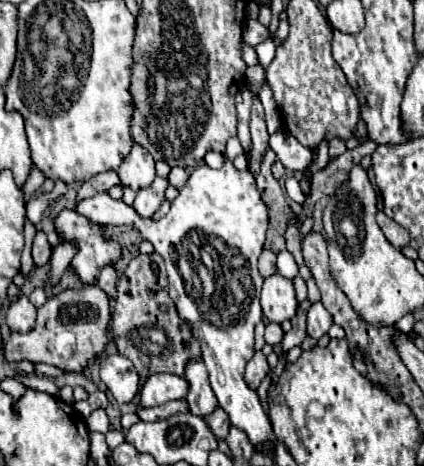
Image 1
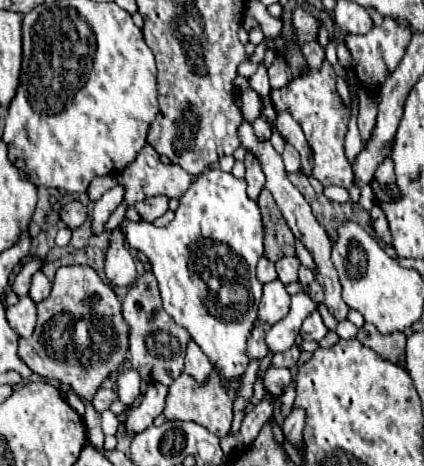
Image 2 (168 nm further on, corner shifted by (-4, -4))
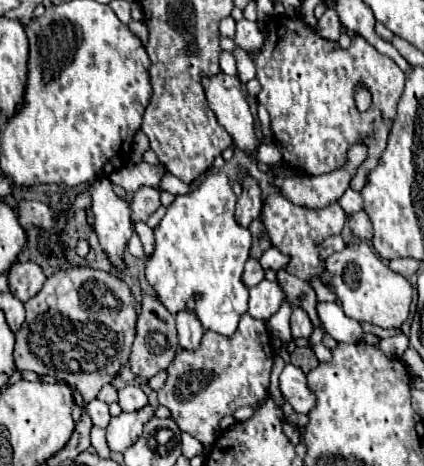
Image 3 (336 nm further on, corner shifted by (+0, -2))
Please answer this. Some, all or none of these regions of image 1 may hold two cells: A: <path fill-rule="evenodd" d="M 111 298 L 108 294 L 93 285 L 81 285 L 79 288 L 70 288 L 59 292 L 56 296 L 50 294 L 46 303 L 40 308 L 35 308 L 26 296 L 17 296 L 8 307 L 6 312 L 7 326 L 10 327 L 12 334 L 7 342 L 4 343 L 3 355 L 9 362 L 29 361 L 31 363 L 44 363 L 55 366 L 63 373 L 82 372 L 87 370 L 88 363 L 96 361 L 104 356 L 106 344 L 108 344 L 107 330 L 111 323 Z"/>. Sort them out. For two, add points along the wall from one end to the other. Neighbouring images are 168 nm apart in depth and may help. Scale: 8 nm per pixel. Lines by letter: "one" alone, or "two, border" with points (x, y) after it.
A: two, border (37, 309), (35, 321), (28, 331), (25, 333), (12, 333)

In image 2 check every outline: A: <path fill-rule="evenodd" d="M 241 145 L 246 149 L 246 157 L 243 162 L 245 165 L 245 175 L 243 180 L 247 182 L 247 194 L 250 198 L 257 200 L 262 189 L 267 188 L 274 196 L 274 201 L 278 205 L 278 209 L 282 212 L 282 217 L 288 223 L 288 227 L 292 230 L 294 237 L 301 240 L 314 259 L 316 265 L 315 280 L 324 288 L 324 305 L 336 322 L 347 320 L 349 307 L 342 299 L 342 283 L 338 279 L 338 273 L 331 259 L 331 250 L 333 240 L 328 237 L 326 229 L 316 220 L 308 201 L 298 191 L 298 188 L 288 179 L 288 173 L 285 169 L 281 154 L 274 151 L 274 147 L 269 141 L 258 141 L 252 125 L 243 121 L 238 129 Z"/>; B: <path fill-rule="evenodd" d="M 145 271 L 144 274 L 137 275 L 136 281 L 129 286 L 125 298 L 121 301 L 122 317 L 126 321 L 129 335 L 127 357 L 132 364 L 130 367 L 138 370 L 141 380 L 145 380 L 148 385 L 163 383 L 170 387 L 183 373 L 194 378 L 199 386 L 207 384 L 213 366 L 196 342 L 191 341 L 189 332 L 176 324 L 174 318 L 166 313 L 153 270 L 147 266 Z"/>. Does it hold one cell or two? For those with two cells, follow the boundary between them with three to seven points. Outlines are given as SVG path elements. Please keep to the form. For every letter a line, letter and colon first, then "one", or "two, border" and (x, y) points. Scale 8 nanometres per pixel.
A: two, border (247, 151), (250, 150), (257, 158), (265, 176), (265, 187)
B: two, border (190, 340), (185, 348), (183, 372)

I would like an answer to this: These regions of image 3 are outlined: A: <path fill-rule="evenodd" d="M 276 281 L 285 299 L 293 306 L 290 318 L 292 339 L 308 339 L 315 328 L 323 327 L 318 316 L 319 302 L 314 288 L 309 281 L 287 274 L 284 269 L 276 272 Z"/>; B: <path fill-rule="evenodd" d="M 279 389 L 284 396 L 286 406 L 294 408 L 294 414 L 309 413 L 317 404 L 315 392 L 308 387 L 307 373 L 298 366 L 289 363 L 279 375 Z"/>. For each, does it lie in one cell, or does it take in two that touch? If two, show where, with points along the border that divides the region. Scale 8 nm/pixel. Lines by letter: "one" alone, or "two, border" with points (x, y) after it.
A: two, border (293, 307), (298, 306), (315, 327)
B: one

